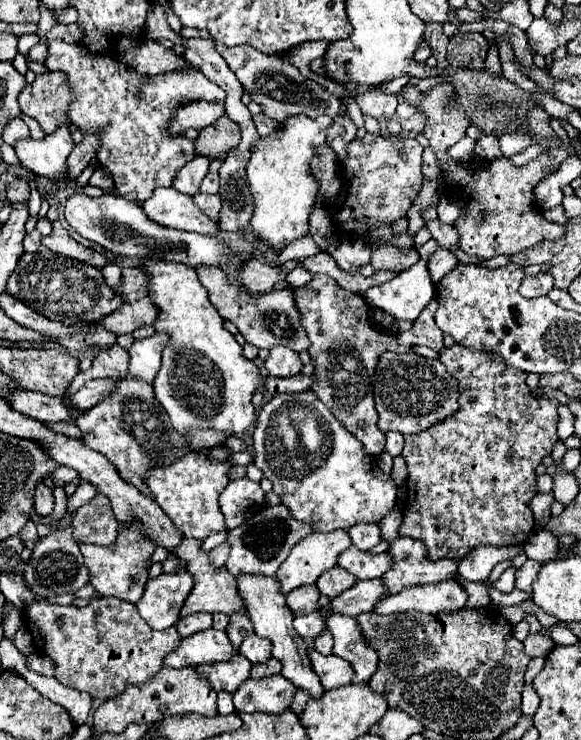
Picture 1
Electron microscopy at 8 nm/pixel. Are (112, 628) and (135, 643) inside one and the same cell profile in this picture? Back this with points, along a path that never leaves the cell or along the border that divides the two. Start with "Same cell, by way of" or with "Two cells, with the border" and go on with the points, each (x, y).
Same cell, by way of (120, 642)

